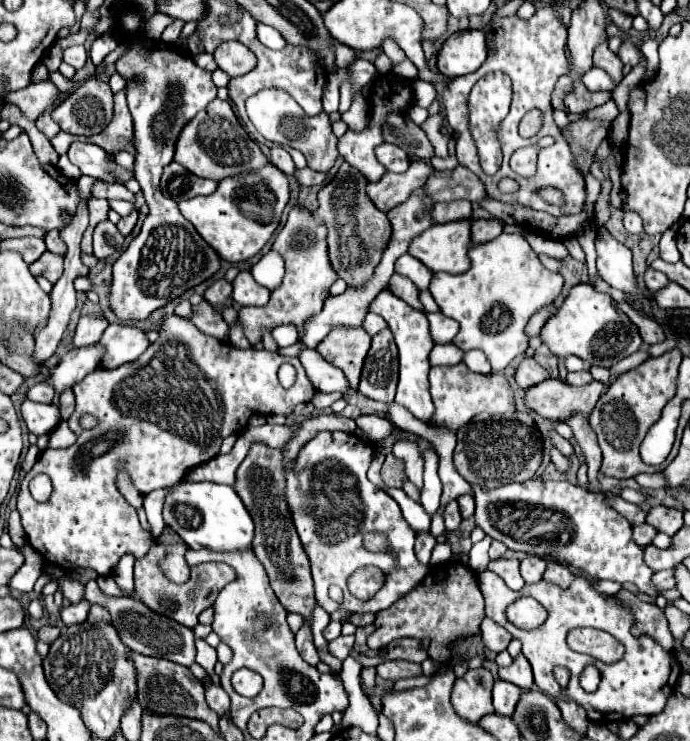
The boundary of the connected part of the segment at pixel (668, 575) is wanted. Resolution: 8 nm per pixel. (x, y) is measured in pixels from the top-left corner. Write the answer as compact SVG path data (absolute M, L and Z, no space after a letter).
M662 570L662 572L656 572L652 576L652 584L658 592L662 590L670 590L674 588L674 570Z

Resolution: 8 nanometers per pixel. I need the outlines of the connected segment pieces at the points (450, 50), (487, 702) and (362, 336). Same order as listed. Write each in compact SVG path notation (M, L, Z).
M464 30L446 38L438 52L438 70L448 78L476 72L486 60L486 36L482 30Z
M486 668L468 670L458 678L452 690L452 706L456 714L470 724L478 724L482 716L494 714L492 682L492 674Z
M334 328L318 344L316 350L324 360L340 368L350 388L356 390L368 348L370 348L370 336L364 328Z

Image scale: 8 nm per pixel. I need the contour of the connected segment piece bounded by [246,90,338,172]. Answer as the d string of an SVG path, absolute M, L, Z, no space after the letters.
M260 90L252 98L248 98L246 112L248 112L248 118L252 120L252 124L256 126L256 130L266 140L300 150L306 156L308 168L312 168L316 172L328 172L334 166L334 162L338 158L338 148L336 148L338 138L332 134L330 118L326 112L320 112L316 116L296 114L296 102L282 90Z

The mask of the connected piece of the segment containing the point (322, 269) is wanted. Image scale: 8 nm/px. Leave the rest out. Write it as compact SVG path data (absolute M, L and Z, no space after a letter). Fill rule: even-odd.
M292 208L286 226L282 228L272 246L272 250L276 250L286 262L286 276L282 286L270 294L270 302L266 306L242 308L238 312L238 320L242 322L244 334L248 334L252 346L256 346L262 340L262 330L272 332L280 324L294 324L300 340L300 336L304 336L304 324L324 306L324 300L330 296L330 286L338 280L328 260L326 232L328 230L324 228L324 222L316 220L316 216L308 208Z

